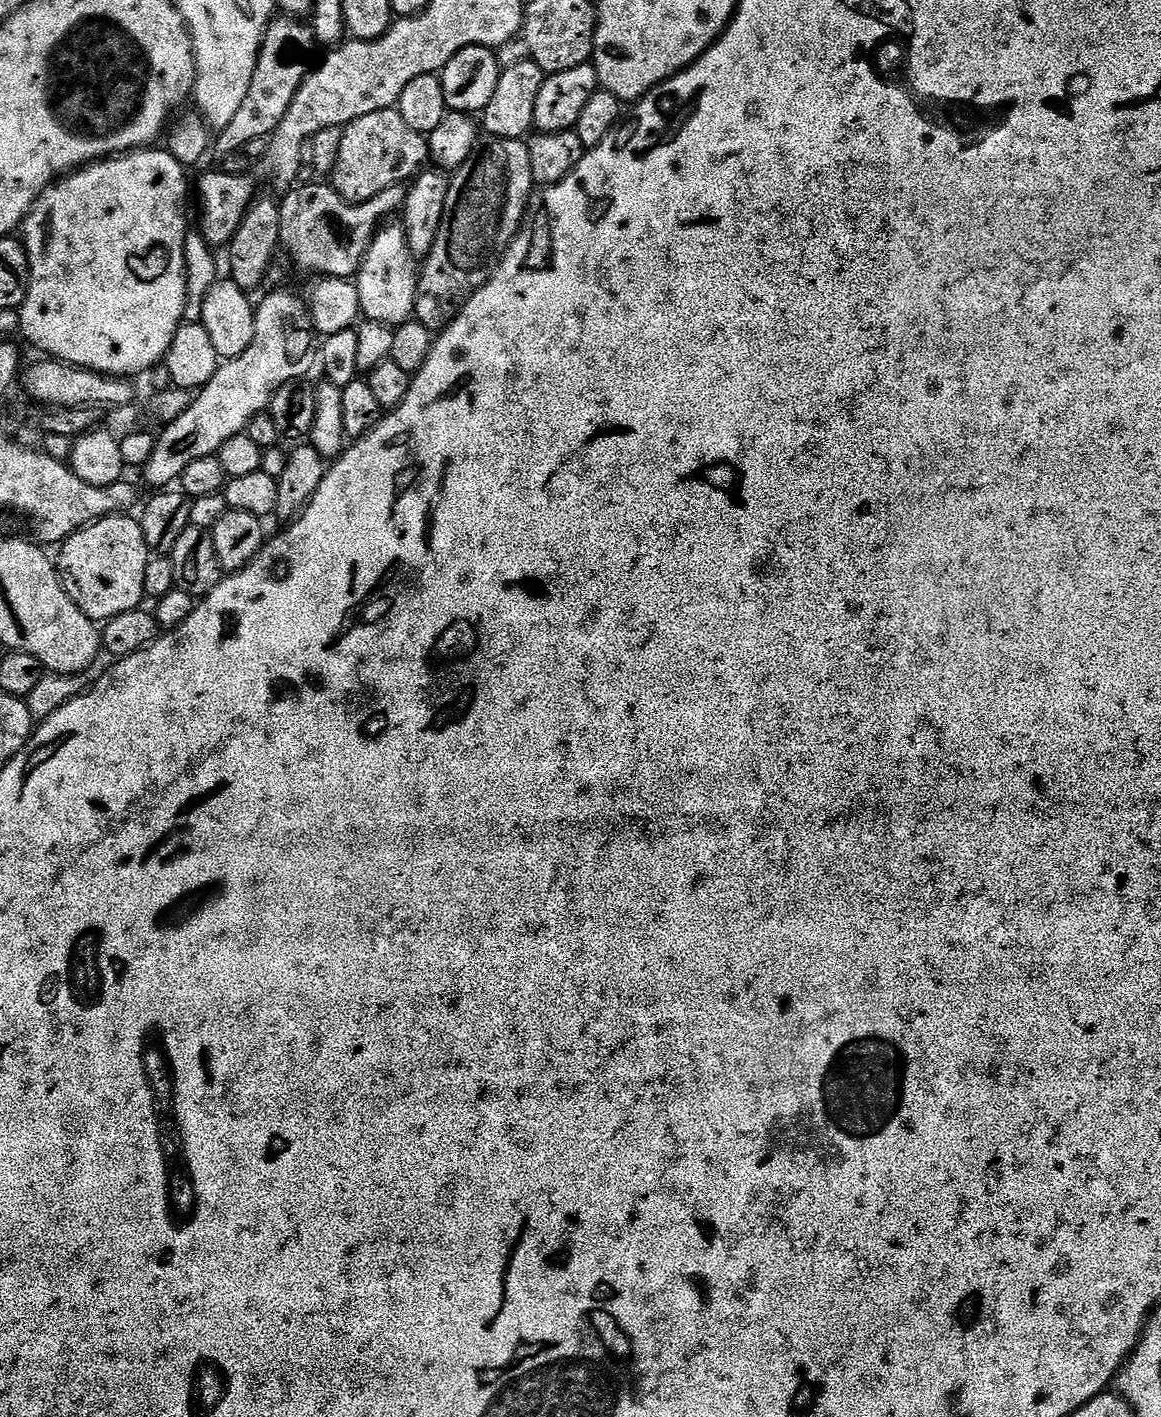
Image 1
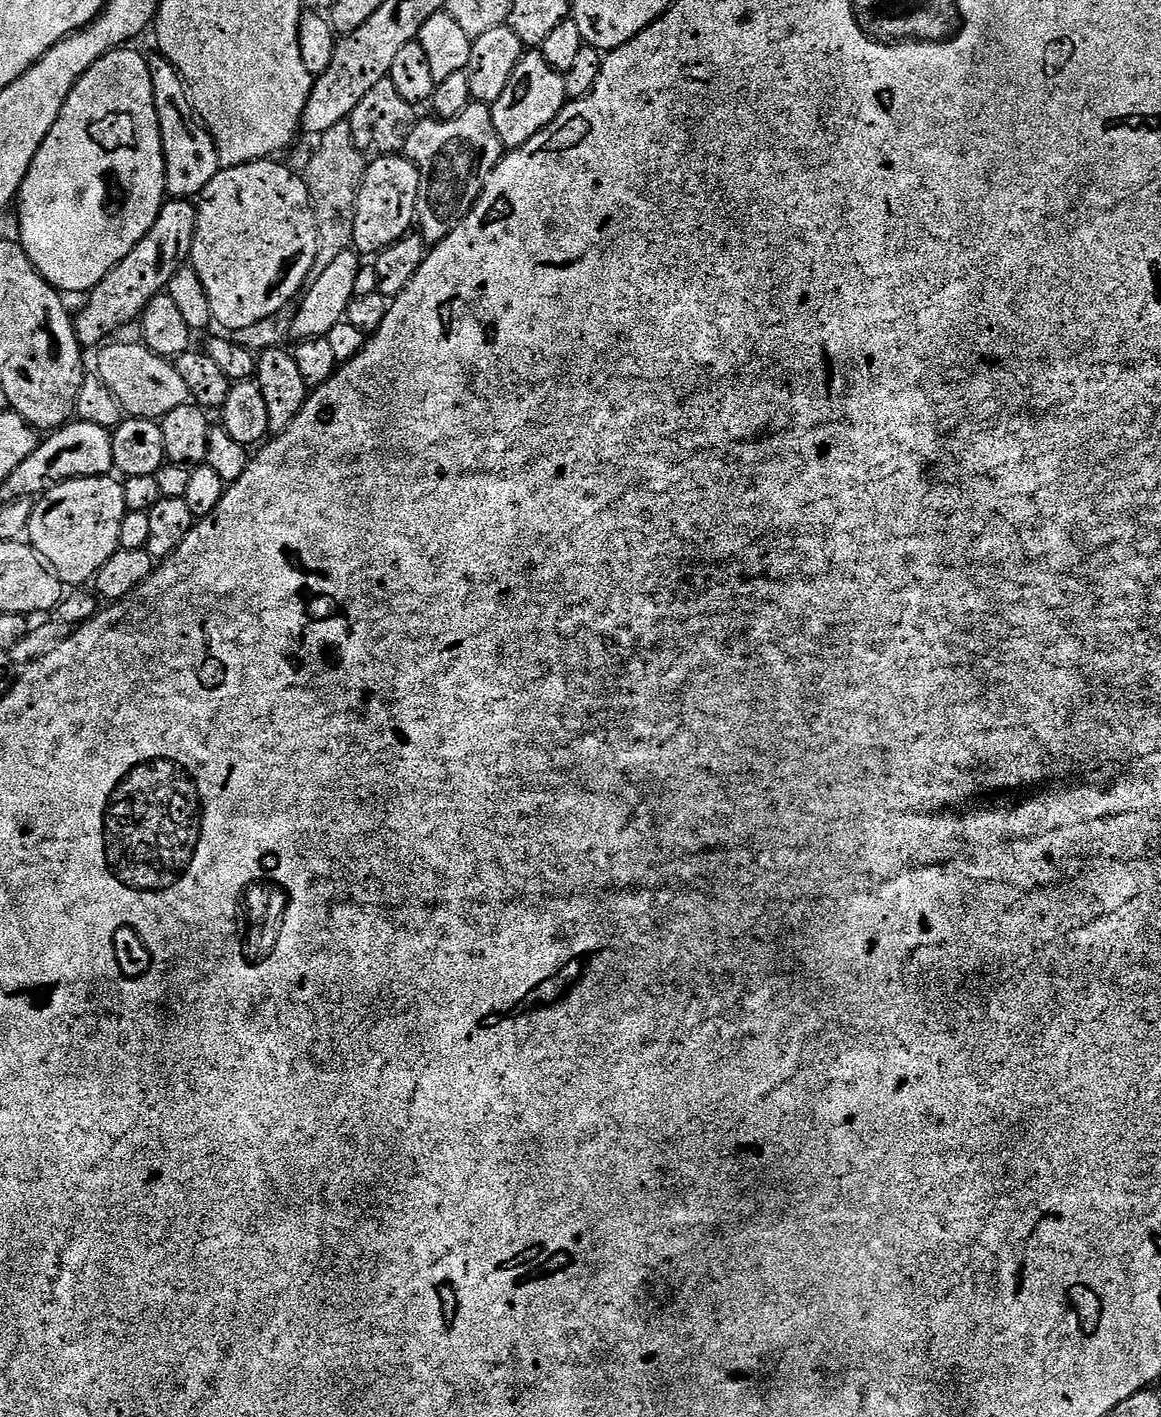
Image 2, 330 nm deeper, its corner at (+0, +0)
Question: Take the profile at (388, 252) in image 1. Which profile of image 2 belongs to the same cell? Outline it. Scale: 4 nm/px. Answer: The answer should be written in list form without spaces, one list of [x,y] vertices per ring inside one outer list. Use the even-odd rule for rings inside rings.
[[[380,154],[375,157],[377,160],[367,165],[364,170],[364,181],[360,187],[360,193],[358,194],[358,202],[356,203],[356,213],[354,214],[354,234],[352,235],[352,242],[355,251],[360,254],[365,254],[364,252],[372,252],[371,254],[379,254],[389,248],[391,244],[396,244],[399,240],[405,239],[409,235],[408,227],[413,226],[414,221],[417,219],[416,201],[419,198],[419,171],[416,169],[415,165],[408,159],[404,154]]]

